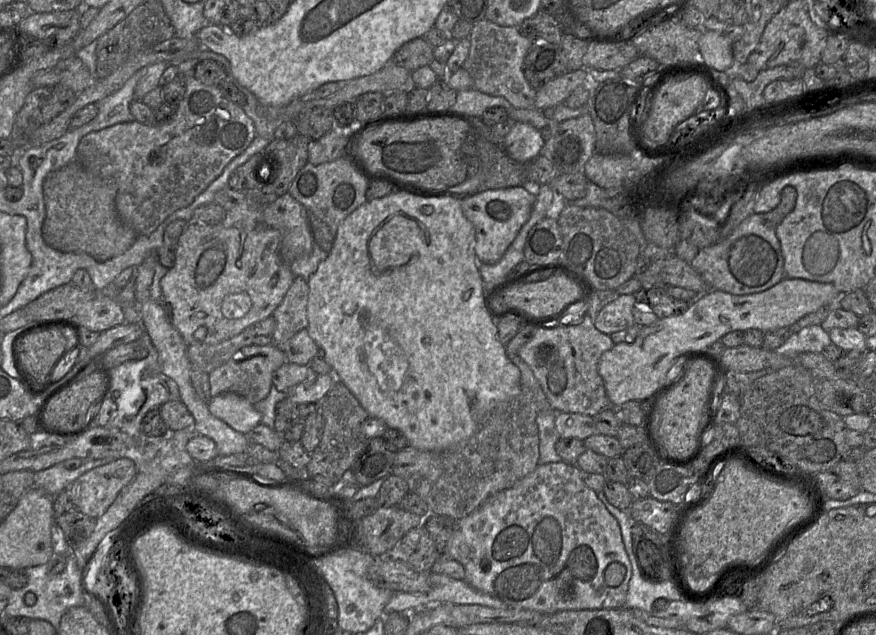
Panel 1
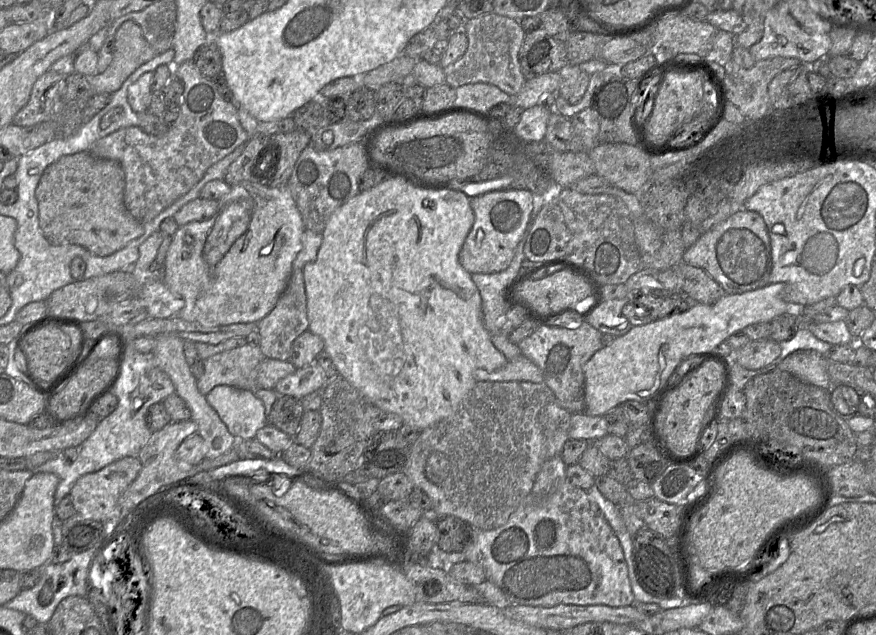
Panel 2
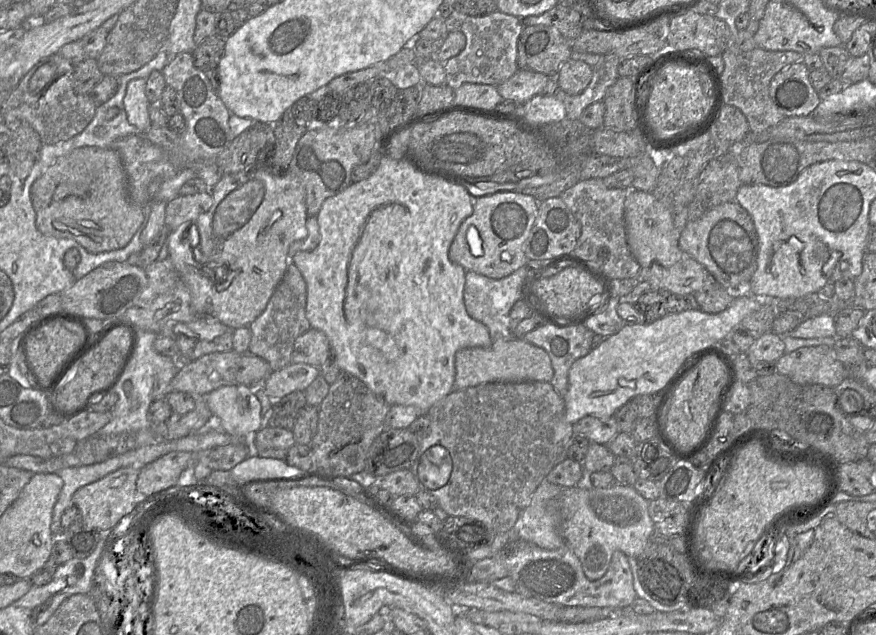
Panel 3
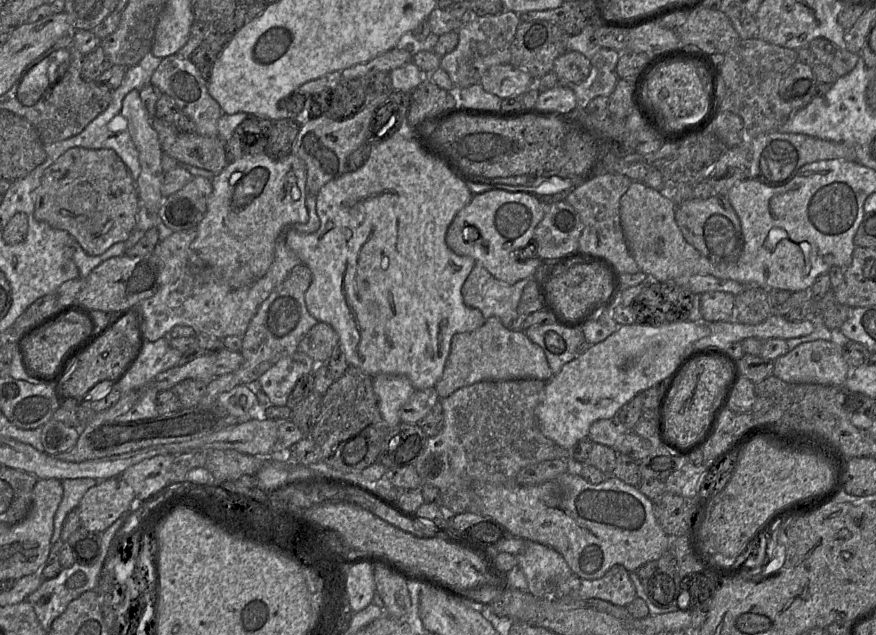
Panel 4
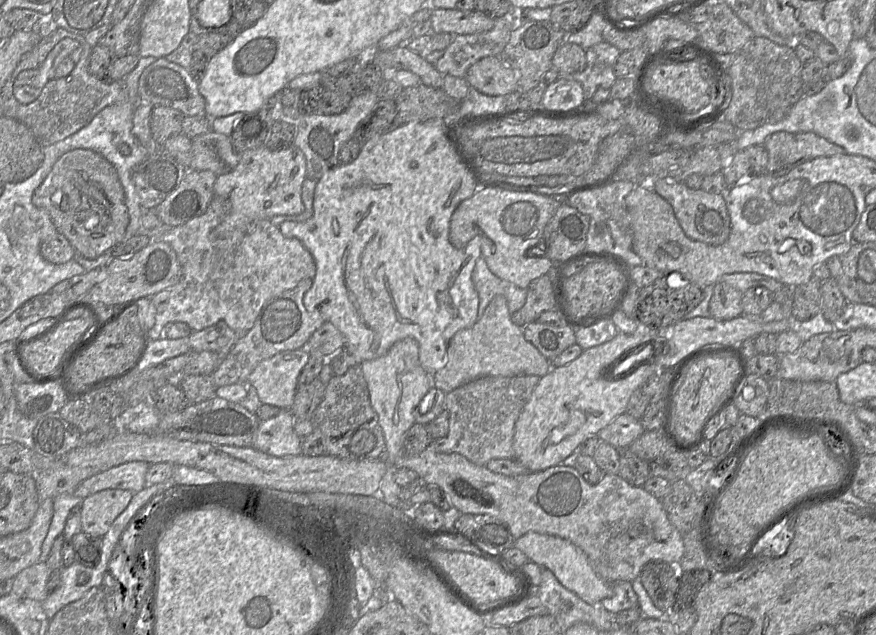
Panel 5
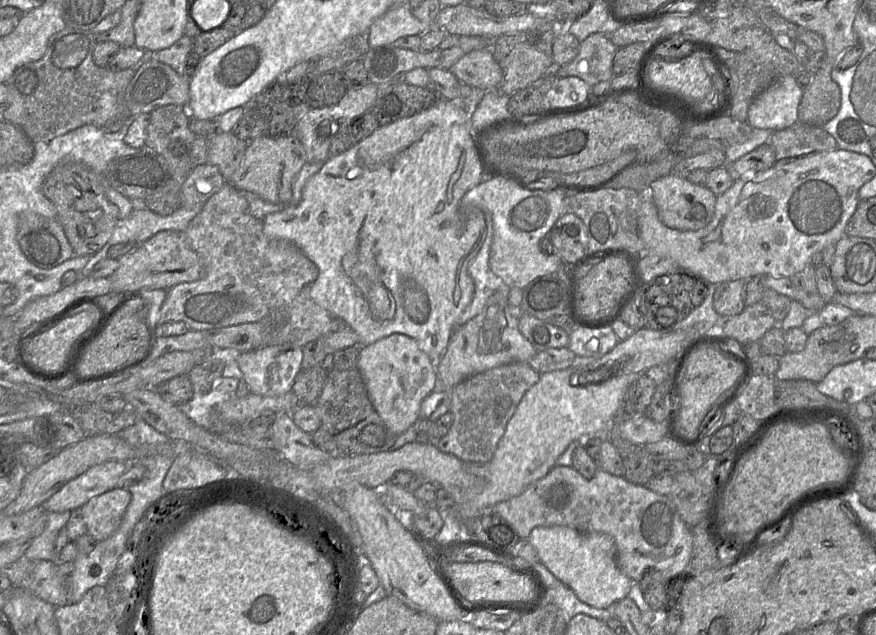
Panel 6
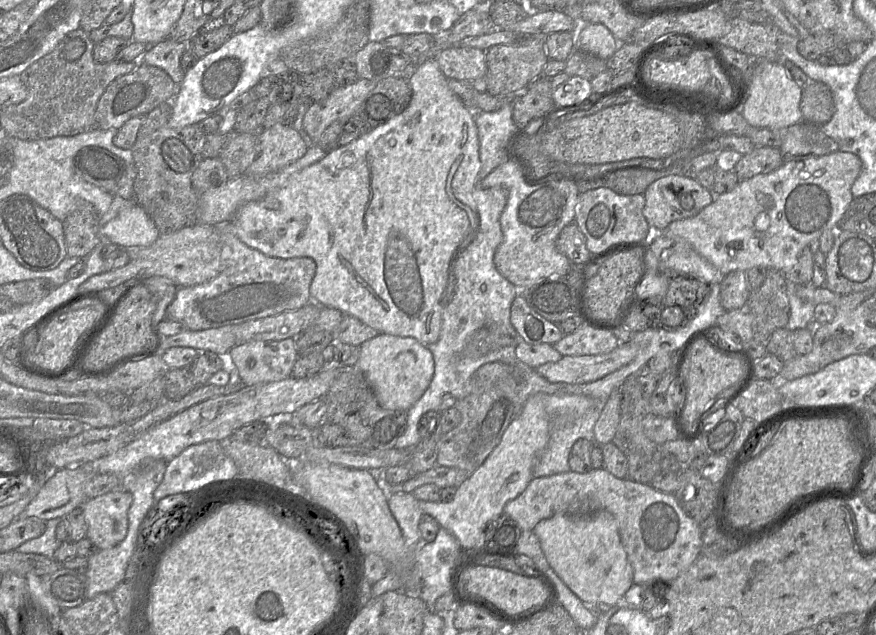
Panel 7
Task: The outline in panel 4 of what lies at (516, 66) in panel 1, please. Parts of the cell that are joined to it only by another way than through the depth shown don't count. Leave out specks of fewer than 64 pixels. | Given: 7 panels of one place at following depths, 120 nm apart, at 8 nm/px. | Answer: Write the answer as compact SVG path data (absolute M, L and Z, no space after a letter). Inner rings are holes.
M504 10L499 14L471 17L461 22L457 31L458 44L453 51L441 57L440 67L446 71L455 87L465 88L480 83L491 67L510 63L510 46L520 24L520 15Z

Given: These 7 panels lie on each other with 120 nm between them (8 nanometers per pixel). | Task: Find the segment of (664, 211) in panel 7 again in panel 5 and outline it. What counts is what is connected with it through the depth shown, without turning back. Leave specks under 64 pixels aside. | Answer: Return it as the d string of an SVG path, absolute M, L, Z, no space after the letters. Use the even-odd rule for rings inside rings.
M665 177L654 179L653 190L672 206L675 217L688 238L713 246L721 245L728 239L731 223L725 194L693 190L684 183Z

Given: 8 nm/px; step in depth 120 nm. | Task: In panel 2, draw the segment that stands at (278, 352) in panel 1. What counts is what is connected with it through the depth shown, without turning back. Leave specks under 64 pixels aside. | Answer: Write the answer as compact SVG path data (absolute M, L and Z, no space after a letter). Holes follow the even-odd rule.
M243 345L223 351L203 361L204 372L197 379L201 394L207 395L217 385L256 391L257 366L265 358L259 346Z

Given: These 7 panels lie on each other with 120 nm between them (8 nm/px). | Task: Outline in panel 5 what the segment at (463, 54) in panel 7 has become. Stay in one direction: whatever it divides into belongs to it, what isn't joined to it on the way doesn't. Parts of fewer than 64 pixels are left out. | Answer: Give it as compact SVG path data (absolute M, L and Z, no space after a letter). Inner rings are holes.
M487 56L475 62L466 72L465 80L470 87L489 96L506 96L516 90L519 73L506 65L499 56Z

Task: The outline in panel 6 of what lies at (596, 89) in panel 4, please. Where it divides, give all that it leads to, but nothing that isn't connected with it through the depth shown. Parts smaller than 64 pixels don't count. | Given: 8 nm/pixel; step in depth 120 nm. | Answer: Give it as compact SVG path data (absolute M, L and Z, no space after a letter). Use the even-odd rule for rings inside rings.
M593 33L580 43L578 55L558 71L560 78L576 76L589 86L611 80L613 59L617 52L609 37L603 33Z

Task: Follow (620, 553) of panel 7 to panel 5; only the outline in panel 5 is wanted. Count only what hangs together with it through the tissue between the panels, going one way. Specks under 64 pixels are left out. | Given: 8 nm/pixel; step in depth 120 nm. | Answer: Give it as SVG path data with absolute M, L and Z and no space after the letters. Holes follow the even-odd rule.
M530 531L515 540L514 547L521 550L530 561L552 571L564 587L588 604L599 604L613 595L613 583L599 577L583 551L568 540Z

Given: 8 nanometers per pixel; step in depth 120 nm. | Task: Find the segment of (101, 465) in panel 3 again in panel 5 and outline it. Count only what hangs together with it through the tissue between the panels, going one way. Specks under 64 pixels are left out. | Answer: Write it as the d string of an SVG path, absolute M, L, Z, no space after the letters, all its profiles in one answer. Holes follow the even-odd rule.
M61 493L53 498L53 517L47 535L42 543L39 561L45 562L48 558L56 537L63 533L64 526L71 509L82 503L84 498L73 493Z

